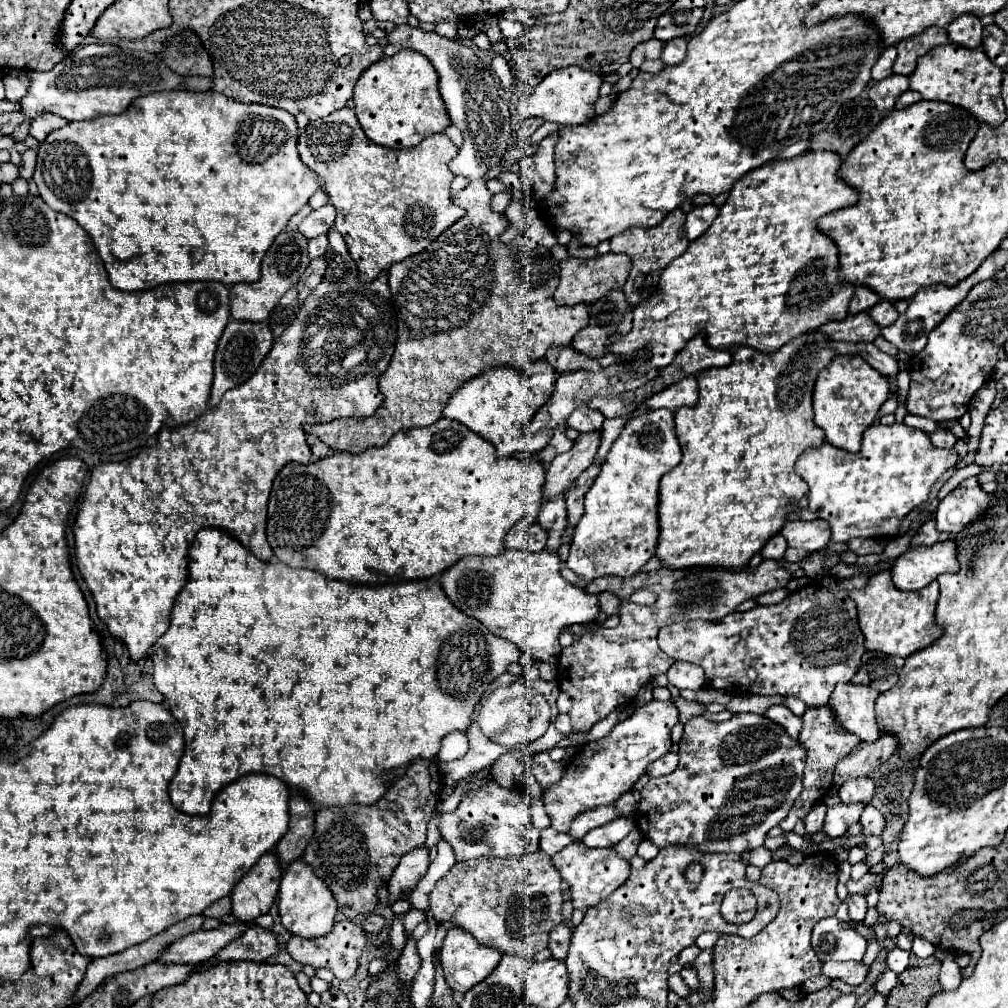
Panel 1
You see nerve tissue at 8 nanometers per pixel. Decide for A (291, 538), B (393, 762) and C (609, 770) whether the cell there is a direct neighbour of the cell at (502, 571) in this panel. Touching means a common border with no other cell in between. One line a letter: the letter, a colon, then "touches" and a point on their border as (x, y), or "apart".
A: touches (468, 556)
B: touches (476, 618)
C: apart

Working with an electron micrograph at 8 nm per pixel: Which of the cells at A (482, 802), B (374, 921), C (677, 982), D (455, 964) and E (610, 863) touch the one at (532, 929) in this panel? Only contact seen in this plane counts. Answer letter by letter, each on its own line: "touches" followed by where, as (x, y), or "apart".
A: touches (498, 857)
B: apart
C: apart
D: touches (475, 937)
E: touches (555, 868)

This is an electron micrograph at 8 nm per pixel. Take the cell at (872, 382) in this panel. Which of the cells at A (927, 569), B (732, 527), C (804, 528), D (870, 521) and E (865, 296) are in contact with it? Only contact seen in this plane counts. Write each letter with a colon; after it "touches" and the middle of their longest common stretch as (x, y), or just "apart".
A: apart
B: touches (812, 399)
C: apart
D: touches (848, 450)
E: apart

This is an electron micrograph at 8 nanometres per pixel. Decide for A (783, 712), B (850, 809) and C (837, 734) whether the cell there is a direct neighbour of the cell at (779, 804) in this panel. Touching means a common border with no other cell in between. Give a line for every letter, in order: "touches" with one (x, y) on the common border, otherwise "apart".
A: touches (781, 726)
B: apart
C: touches (802, 780)

